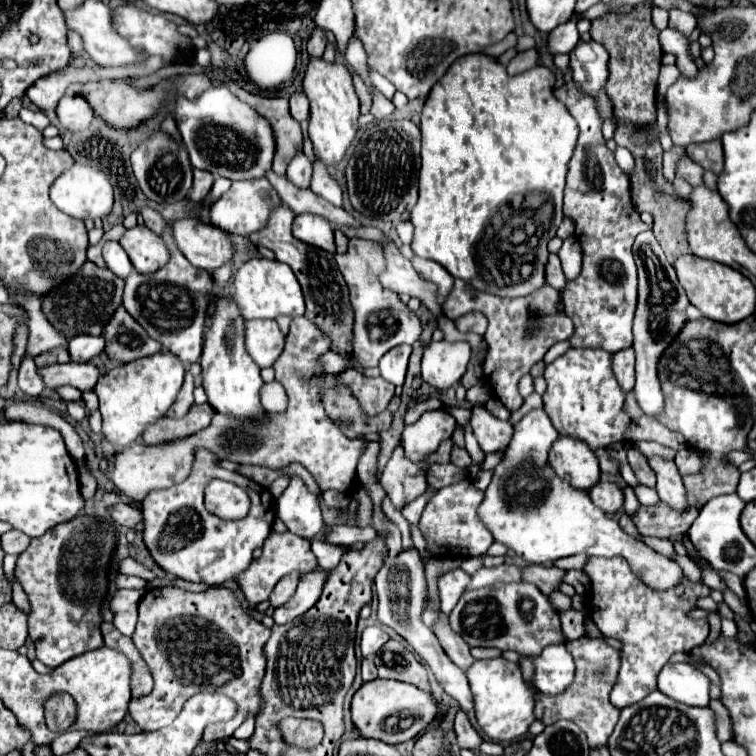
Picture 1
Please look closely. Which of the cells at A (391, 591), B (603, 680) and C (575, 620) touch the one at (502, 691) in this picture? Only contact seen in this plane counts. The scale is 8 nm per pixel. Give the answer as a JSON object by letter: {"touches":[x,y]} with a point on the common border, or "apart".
{"A":{"touches":[472,696]},"B":{"touches":[529,687]},"C":"apart"}

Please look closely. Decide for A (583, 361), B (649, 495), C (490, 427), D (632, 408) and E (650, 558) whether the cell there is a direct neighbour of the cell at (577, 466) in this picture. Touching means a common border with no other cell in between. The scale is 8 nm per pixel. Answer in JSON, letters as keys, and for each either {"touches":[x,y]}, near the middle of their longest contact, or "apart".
{"A":{"touches":[578,439]},"B":"apart","C":"apart","D":"apart","E":{"touches":[562,476]}}

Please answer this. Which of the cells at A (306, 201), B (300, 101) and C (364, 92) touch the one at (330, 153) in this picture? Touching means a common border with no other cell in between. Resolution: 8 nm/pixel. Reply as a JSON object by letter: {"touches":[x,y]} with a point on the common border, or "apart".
{"A":"apart","B":{"touches":[308,103]},"C":{"touches":[355,93]}}

